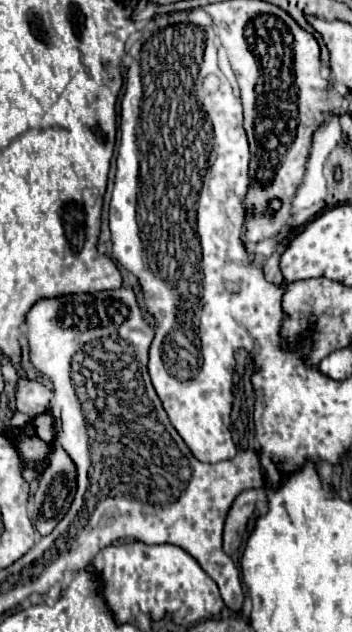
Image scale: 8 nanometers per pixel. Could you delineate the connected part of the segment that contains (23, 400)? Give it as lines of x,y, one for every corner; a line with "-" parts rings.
19,381
17,385
17,411
37,417
41,413
47,413
51,399
51,391
41,385
41,383
29,383
29,381

